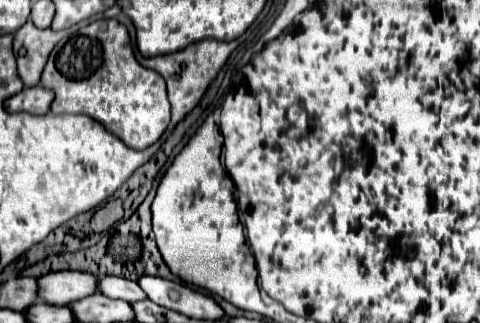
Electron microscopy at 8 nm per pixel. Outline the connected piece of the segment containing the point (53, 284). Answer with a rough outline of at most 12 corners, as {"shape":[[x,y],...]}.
{"shape":[[48,272],[38,298],[64,306],[96,292],[96,276]]}

